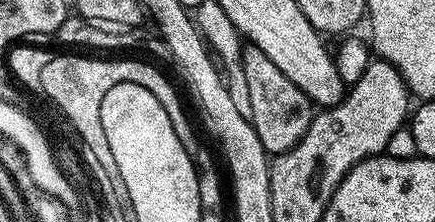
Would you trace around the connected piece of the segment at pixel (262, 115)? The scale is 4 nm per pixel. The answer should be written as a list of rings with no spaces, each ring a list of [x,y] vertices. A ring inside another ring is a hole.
[[[247,43],[242,49],[242,62],[244,75],[249,85],[249,101],[252,102],[252,120],[256,134],[268,154],[277,154],[292,150],[300,138],[308,130],[312,122],[316,108],[311,104],[304,90],[292,82],[292,78],[287,78],[285,74],[260,50],[252,43]]]

